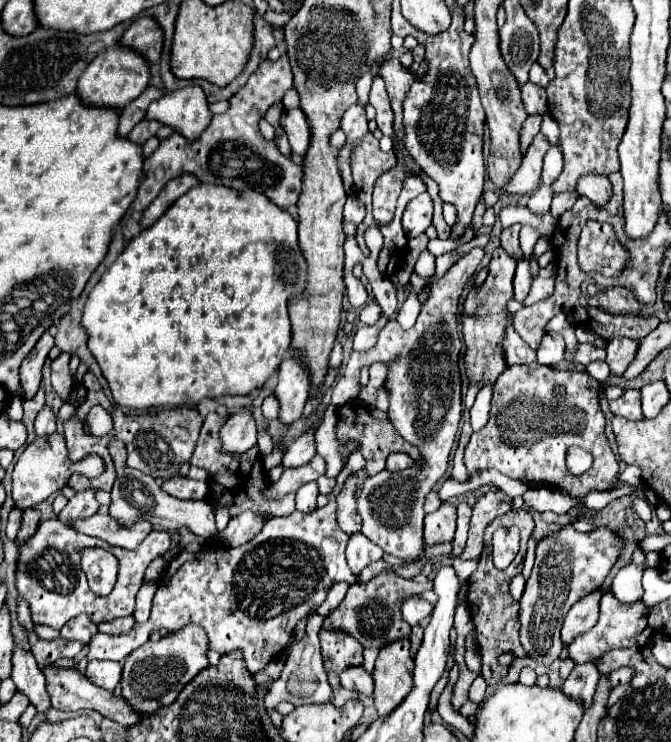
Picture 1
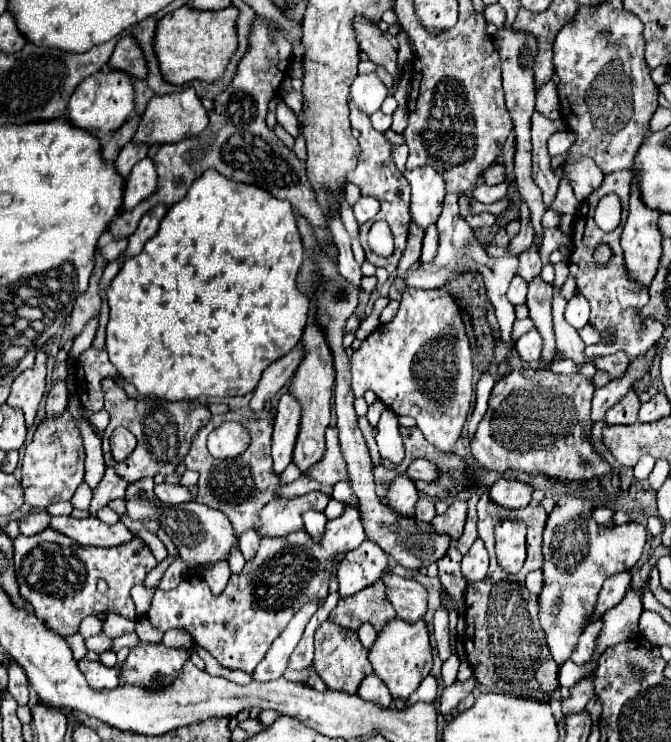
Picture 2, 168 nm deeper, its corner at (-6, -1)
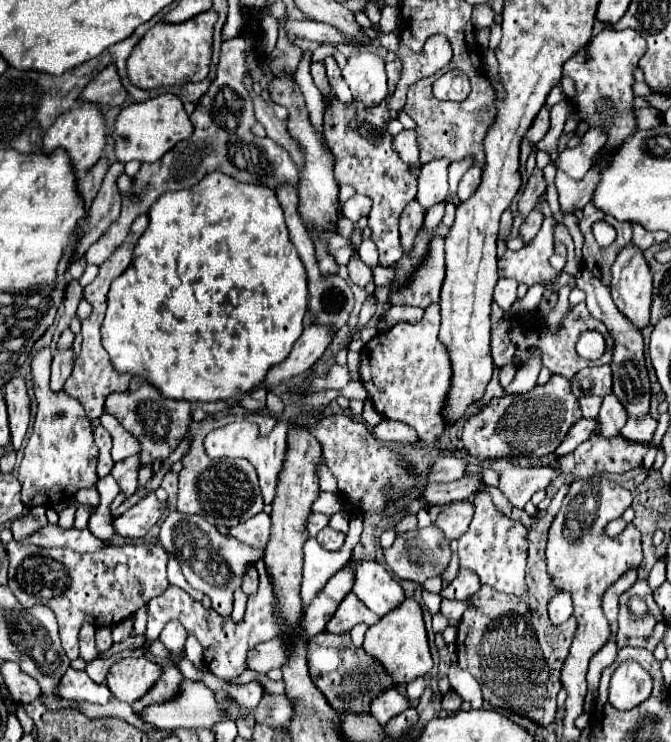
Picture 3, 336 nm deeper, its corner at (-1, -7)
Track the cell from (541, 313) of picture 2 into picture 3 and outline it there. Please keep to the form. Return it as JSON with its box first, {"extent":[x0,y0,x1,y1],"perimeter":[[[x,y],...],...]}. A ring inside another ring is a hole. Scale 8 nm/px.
{"extent":[504,355,542,395],"perimeter":[[[540,355],[530,357],[530,359],[522,365],[522,369],[518,369],[514,381],[504,389],[504,393],[508,393],[508,395],[510,395],[510,393],[514,393],[514,395],[522,395],[522,393],[528,393],[530,389],[534,389],[534,385],[536,385],[536,377],[538,377],[540,369],[542,369]]]}

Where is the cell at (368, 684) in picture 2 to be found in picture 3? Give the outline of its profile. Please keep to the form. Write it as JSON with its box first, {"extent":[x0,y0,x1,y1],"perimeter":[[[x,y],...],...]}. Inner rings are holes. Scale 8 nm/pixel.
{"extent":[372,689,410,725],"perimeter":[[[388,689],[374,699],[372,713],[374,713],[374,717],[378,717],[380,725],[386,725],[386,721],[390,721],[390,717],[396,717],[398,713],[406,711],[408,707],[410,707],[410,701],[406,701],[406,697],[398,689]]]}

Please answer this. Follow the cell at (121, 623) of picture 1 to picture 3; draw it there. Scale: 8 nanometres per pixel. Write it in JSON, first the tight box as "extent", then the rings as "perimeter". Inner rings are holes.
{"extent":[96,627,112,653],"perimeter":[[[98,627],[96,629],[96,649],[98,653],[104,653],[112,647],[112,629],[110,627]]]}

